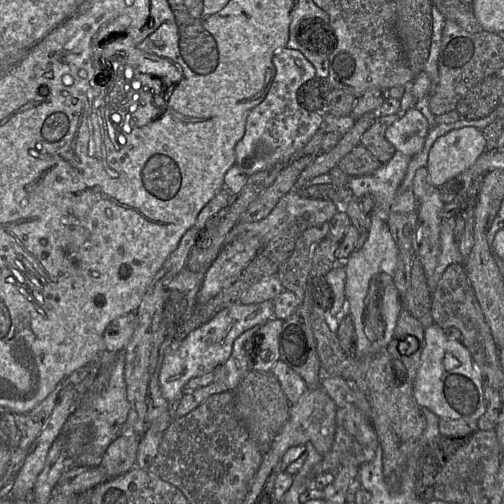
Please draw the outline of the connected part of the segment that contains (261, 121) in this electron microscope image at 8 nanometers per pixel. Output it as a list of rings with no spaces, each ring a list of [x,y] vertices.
[[[288,47],[272,57],[275,76],[265,98],[248,114],[245,133],[235,145],[236,165],[250,176],[276,164],[288,164],[313,135],[323,127],[321,112],[308,112],[297,104],[297,89],[316,77],[315,67],[302,53]]]

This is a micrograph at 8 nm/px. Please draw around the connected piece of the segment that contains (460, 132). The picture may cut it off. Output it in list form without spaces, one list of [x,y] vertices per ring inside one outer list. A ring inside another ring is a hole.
[[[475,127],[454,129],[439,137],[430,149],[428,183],[440,187],[450,178],[469,169],[486,151],[482,130]]]

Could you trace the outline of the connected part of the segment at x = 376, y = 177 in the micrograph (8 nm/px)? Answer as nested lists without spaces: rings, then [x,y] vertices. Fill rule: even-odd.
[[[396,150],[393,157],[369,175],[350,177],[348,187],[362,199],[366,195],[374,198],[374,214],[387,223],[390,207],[400,186],[411,157]]]

